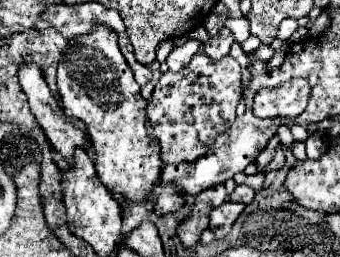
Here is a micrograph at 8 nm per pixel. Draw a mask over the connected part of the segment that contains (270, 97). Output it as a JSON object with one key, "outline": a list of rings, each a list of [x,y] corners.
{"outline":[[[294,78],[280,88],[274,90],[258,90],[254,98],[254,114],[258,118],[272,118],[272,116],[298,116],[310,98],[310,86]]]}

